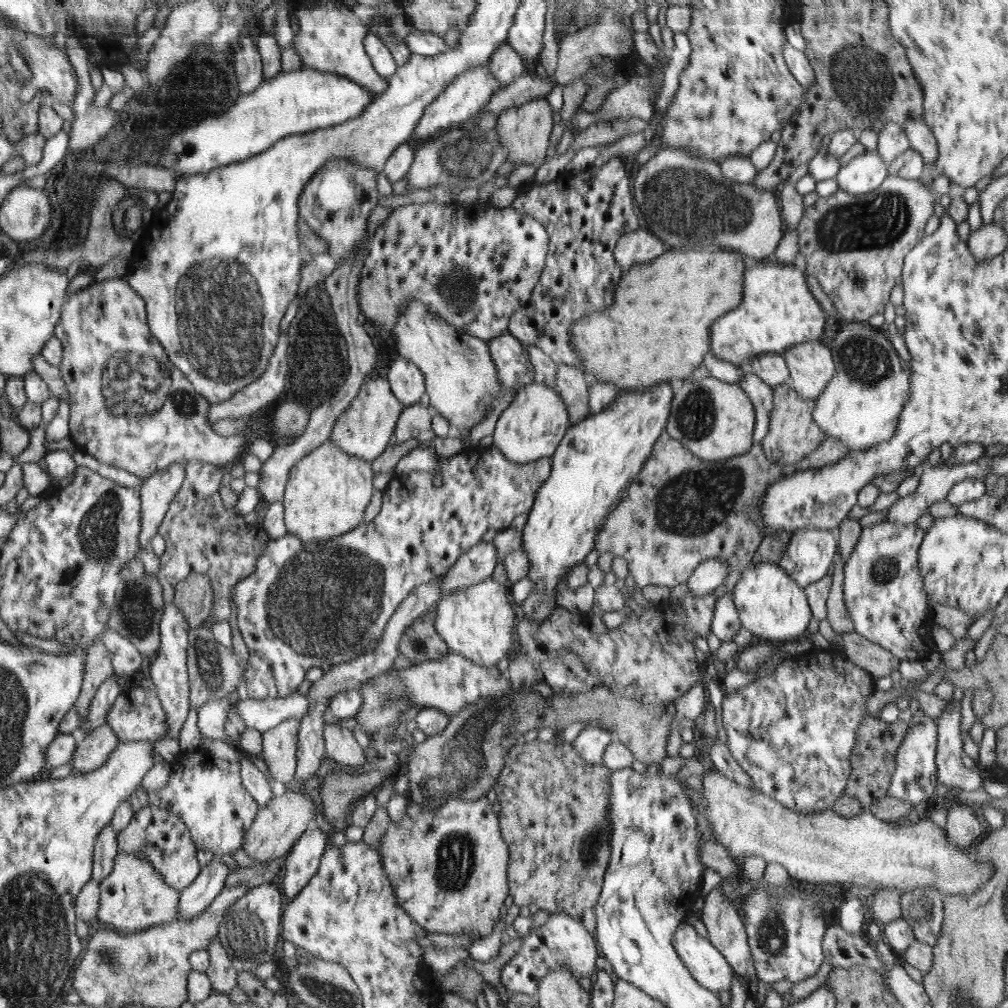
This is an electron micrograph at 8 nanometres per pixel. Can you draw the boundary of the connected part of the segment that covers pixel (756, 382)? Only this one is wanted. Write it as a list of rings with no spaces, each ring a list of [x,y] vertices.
[[[738,365],[744,369],[740,377],[740,388],[745,389],[757,409],[757,430],[754,431],[754,442],[760,443],[769,431],[769,422],[773,409],[773,388],[770,388],[760,377],[752,373],[748,366]]]

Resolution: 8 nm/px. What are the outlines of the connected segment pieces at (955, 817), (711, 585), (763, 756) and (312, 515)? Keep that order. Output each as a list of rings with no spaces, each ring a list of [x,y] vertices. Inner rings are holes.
[[[954,804],[948,809],[946,829],[952,846],[969,846],[984,832],[972,806]]]
[[[719,557],[706,559],[698,564],[686,585],[691,596],[702,597],[706,594],[714,593],[717,586],[724,584],[724,579],[728,577],[728,566],[720,562]]]
[[[834,647],[826,650],[816,651],[804,654],[798,662],[788,660],[786,665],[780,667],[778,676],[774,673],[764,675],[760,679],[756,679],[754,683],[742,687],[742,690],[725,693],[722,698],[722,724],[726,730],[726,742],[728,751],[734,760],[742,766],[744,772],[748,774],[750,780],[755,785],[756,789],[762,793],[769,795],[774,800],[785,805],[786,808],[793,809],[794,812],[802,812],[810,814],[810,812],[820,812],[831,810],[835,801],[845,793],[848,788],[847,782],[852,772],[850,756],[854,749],[854,744],[858,742],[858,727],[862,723],[862,719],[866,719],[866,715],[870,715],[867,710],[868,695],[876,690],[874,676],[864,668],[855,665],[844,656],[838,654]]]
[[[326,439],[289,471],[282,499],[288,533],[300,537],[302,541],[324,541],[345,535],[356,529],[356,526],[360,527],[364,508],[370,504],[374,492],[372,474],[372,462],[344,452],[332,439]]]

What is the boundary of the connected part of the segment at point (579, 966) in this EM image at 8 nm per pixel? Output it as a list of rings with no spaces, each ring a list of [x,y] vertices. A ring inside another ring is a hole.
[[[551,913],[545,924],[533,927],[530,934],[522,937],[521,941],[522,949],[501,971],[500,980],[510,995],[524,993],[536,996],[540,981],[545,979],[549,972],[567,970],[574,972],[574,975],[580,979],[583,975],[586,977],[586,974],[592,974],[596,968],[594,966],[594,962],[598,958],[596,940],[592,938],[592,933],[581,921],[577,921],[566,913]]]

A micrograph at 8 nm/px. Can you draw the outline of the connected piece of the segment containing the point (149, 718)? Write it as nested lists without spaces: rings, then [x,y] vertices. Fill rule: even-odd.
[[[146,685],[135,688],[128,686],[123,689],[116,697],[109,712],[105,723],[114,728],[114,734],[120,743],[128,741],[155,742],[162,740],[170,732],[168,716],[162,706],[162,701]]]

